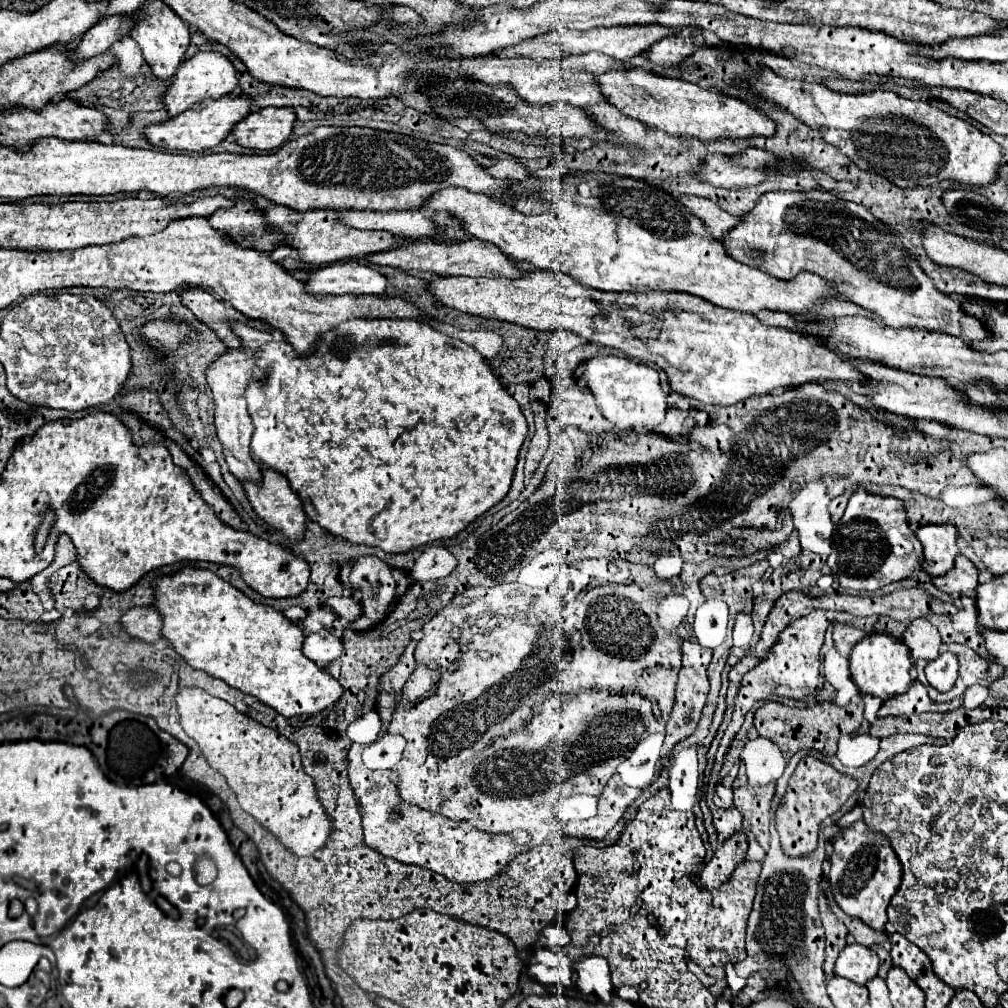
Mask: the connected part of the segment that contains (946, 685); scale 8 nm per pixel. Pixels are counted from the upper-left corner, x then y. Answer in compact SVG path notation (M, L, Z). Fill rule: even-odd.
M946 651L926 665L926 679L934 689L948 691L948 689L952 689L952 685L958 679L958 669L960 669L958 657L954 653Z

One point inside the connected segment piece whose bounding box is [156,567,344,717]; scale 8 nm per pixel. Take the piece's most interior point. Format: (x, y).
(216, 628)

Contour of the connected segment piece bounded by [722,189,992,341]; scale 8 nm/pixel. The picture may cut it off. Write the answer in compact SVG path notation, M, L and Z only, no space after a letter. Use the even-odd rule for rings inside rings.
M822 189L768 191L722 239L736 261L764 269L774 277L792 279L800 271L810 271L838 283L842 295L876 313L890 327L942 331L964 337L964 341L992 339L980 319L964 313L958 301L934 287L932 279L902 245L900 235L890 231L864 205L844 201L834 193ZM860 259L870 259L870 265L856 265Z

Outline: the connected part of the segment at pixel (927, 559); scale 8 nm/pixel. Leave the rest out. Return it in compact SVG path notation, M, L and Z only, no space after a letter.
M924 525L916 531L918 541L924 547L924 563L922 569L940 577L954 565L954 557L960 553L956 539L958 531L954 525Z

